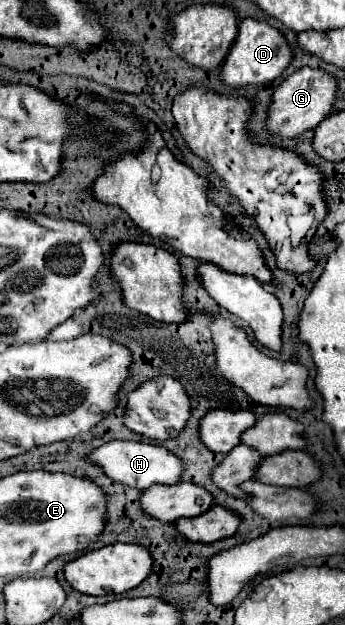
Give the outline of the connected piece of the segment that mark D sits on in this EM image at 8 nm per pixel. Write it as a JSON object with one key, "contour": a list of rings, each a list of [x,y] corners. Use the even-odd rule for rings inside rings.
{"contour":[[[247,18],[239,22],[237,38],[229,48],[229,54],[219,66],[219,80],[223,86],[229,86],[229,88],[241,88],[249,84],[255,84],[255,86],[267,84],[277,76],[281,76],[281,72],[289,66],[289,62],[291,62],[291,50],[283,34],[265,22],[255,22]]]}

